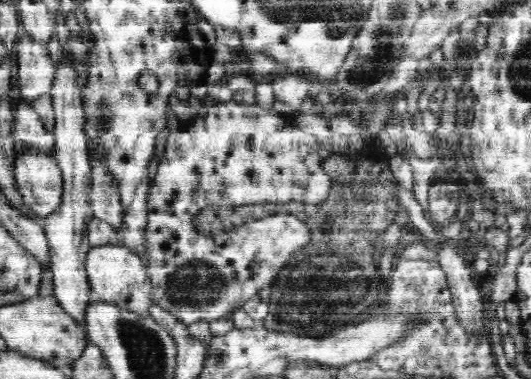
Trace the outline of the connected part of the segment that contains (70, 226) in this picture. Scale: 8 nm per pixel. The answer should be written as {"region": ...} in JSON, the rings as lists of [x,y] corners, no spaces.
{"region":[[[64,62],[62,68],[58,70],[50,96],[55,114],[52,133],[57,141],[57,150],[52,156],[61,167],[62,178],[64,178],[64,194],[60,208],[43,218],[43,229],[46,238],[49,239],[49,249],[52,251],[49,269],[53,274],[53,296],[77,322],[81,323],[81,326],[85,326],[86,308],[93,300],[85,269],[85,260],[88,251],[92,248],[87,235],[87,226],[94,218],[90,202],[91,157],[88,149],[89,138],[84,134],[85,116],[82,110],[80,86],[76,84],[76,70],[70,66],[70,62]]]}

